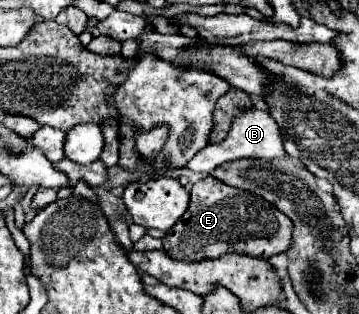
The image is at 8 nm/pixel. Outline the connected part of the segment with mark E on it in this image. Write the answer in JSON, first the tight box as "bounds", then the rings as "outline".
{"bounds":[164,175,292,261],"outline":[[[212,175],[198,181],[190,189],[190,209],[174,229],[164,235],[164,251],[176,261],[204,261],[216,259],[224,253],[246,253],[252,257],[270,259],[288,251],[292,243],[292,221],[280,213],[266,199],[230,187]]]}

